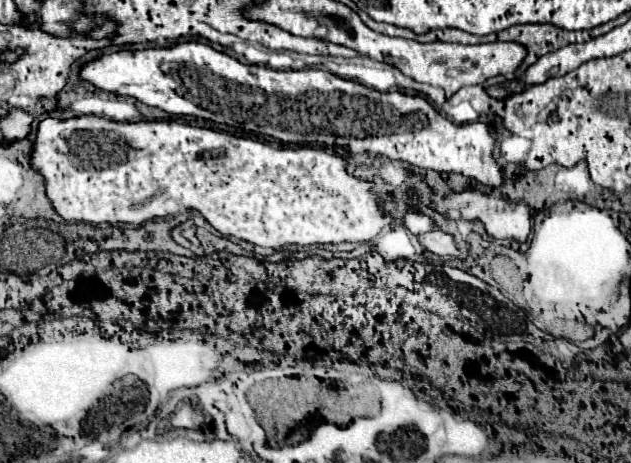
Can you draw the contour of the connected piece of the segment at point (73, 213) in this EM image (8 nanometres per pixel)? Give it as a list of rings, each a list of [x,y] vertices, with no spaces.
[[[75,116],[75,118],[43,118],[37,124],[35,130],[35,140],[31,146],[31,156],[29,156],[31,168],[37,170],[43,180],[45,180],[45,194],[51,200],[53,210],[67,222],[89,222],[89,224],[143,224],[151,218],[161,218],[169,214],[179,214],[179,212],[199,212],[217,232],[223,236],[235,236],[239,240],[257,244],[257,246],[269,246],[269,248],[279,248],[285,244],[295,244],[307,246],[310,244],[341,244],[341,242],[371,242],[379,230],[387,224],[391,224],[391,216],[387,216],[373,192],[373,182],[369,180],[359,180],[347,172],[347,160],[337,156],[337,154],[327,154],[323,148],[273,148],[265,142],[251,140],[251,138],[237,138],[227,132],[217,132],[211,128],[199,128],[199,126],[189,126],[173,120],[141,120],[141,122],[113,122],[105,120],[99,116]]]

